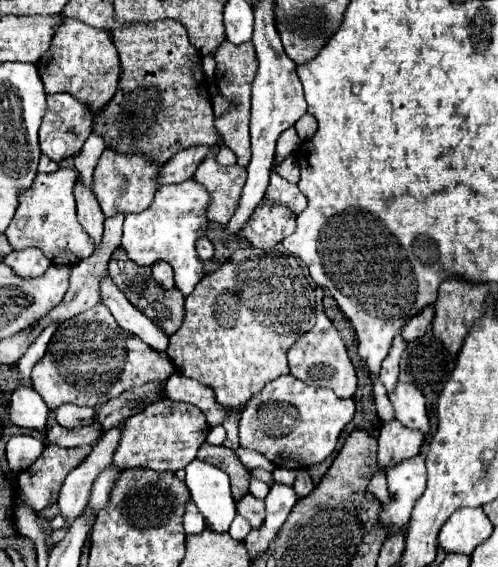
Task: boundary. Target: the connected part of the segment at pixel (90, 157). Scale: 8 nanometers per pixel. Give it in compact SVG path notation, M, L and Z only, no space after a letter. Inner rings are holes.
M91 134L83 146L83 150L79 152L79 156L75 156L75 170L79 172L81 176L81 182L85 184L85 188L93 188L93 170L99 162L99 156L101 152L105 150L105 144L101 140L101 136L97 134Z

